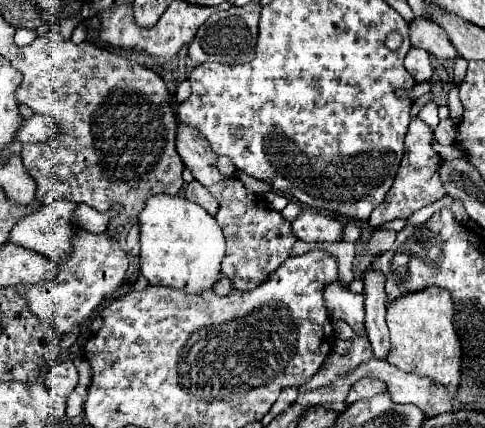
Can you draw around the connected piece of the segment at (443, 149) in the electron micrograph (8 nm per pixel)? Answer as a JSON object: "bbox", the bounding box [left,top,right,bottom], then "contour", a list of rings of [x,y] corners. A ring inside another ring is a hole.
{"bbox":[433,140,466,160],"contour":[[[433,140],[433,146],[436,152],[440,154],[440,157],[444,160],[451,160],[456,158],[465,158],[466,159],[466,152],[464,152],[461,148],[458,148],[455,144],[443,146],[438,144],[436,140]]]}

